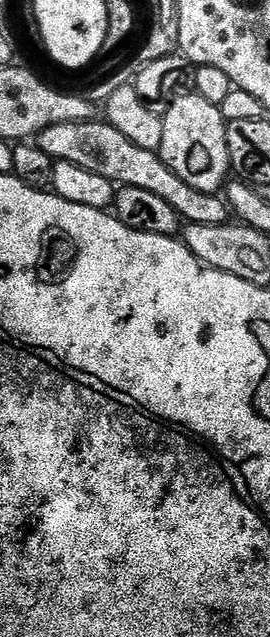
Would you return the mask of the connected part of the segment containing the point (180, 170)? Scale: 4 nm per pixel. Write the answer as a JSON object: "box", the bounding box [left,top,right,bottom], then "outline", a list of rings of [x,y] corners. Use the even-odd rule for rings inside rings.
{"box":[157,94,231,192],"outline":[[[197,94],[177,96],[162,116],[164,138],[160,138],[157,154],[159,158],[176,174],[176,178],[192,186],[192,190],[212,192],[223,191],[231,175],[228,138],[226,137],[226,119],[220,114],[217,104],[204,102]]]}

